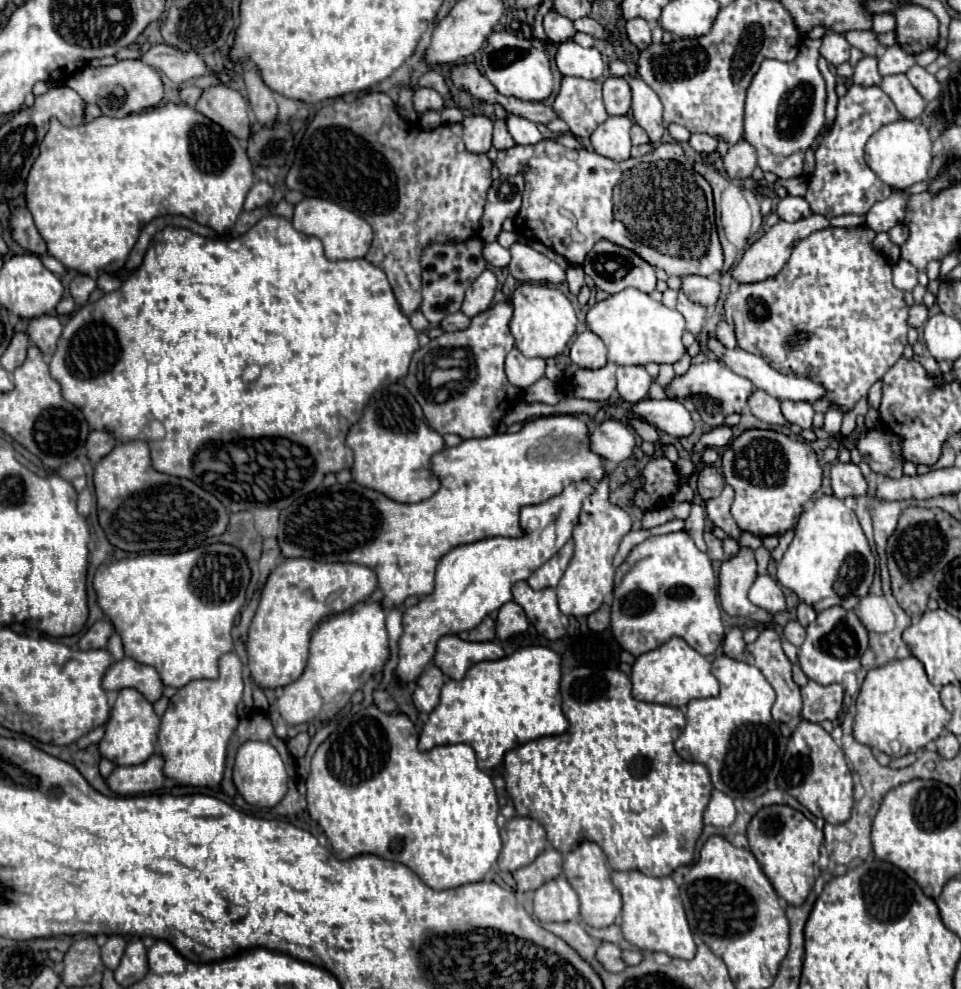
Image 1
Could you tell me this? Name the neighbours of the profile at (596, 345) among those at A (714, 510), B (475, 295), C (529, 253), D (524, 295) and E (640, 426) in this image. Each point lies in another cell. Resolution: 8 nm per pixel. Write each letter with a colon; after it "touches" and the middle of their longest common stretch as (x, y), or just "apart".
A: apart
B: apart
C: apart
D: touches (571, 340)
E: apart

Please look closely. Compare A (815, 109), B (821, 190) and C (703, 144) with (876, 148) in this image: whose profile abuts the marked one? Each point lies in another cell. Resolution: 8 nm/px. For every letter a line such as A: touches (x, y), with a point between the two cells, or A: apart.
A: apart
B: touches (865, 158)
C: apart

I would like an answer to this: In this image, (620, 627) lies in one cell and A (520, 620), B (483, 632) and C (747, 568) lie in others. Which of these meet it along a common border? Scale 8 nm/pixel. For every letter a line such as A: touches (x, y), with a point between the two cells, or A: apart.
A: apart
B: apart
C: touches (718, 594)

